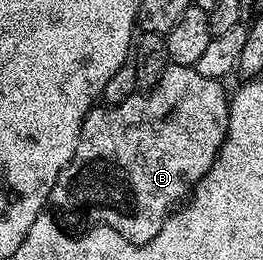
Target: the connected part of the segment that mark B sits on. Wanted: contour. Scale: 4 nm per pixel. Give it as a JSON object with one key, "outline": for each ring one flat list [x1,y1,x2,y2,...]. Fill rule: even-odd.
{"outline":[[168,65,166,72,153,89,131,94,116,106,106,104,92,106,91,111,87,113,81,124,81,132,73,156,69,160,69,164,65,164,65,168,57,176,57,184,53,184,53,192,50,196,53,206,55,202,55,206,59,210,87,210,88,216,92,218,90,220,92,223,113,228,131,242,148,242,153,236,157,236,157,232,163,227,166,218,188,197,195,185,206,176,213,160,219,155,219,149,227,135,227,115,229,113,229,94,228,91,223,91,223,85,224,83,220,79,201,76,193,66]]}

